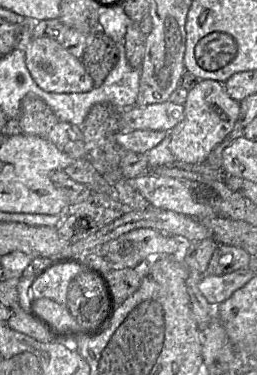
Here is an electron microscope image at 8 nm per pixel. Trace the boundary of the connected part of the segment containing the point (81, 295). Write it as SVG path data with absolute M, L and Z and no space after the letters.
M79 273L68 286L67 305L50 298L40 298L35 304L36 312L62 337L74 337L98 330L107 319L111 309L107 292L98 277L90 273Z

